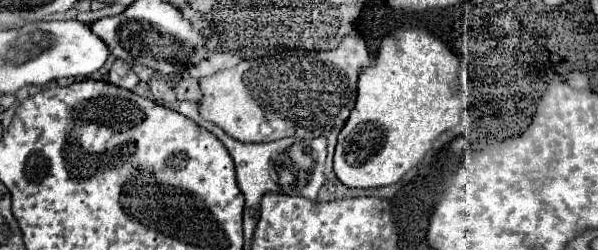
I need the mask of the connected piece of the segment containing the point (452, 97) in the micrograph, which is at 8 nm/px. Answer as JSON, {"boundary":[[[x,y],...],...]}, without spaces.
{"boundary":[[[417,26],[401,28],[395,34],[383,38],[373,66],[361,70],[359,74],[357,104],[345,128],[339,132],[339,142],[335,148],[335,174],[341,184],[349,188],[377,188],[397,184],[405,172],[425,158],[439,134],[459,124],[461,110],[467,104],[467,96],[463,94],[457,80],[459,64],[459,58],[439,38]]]}

